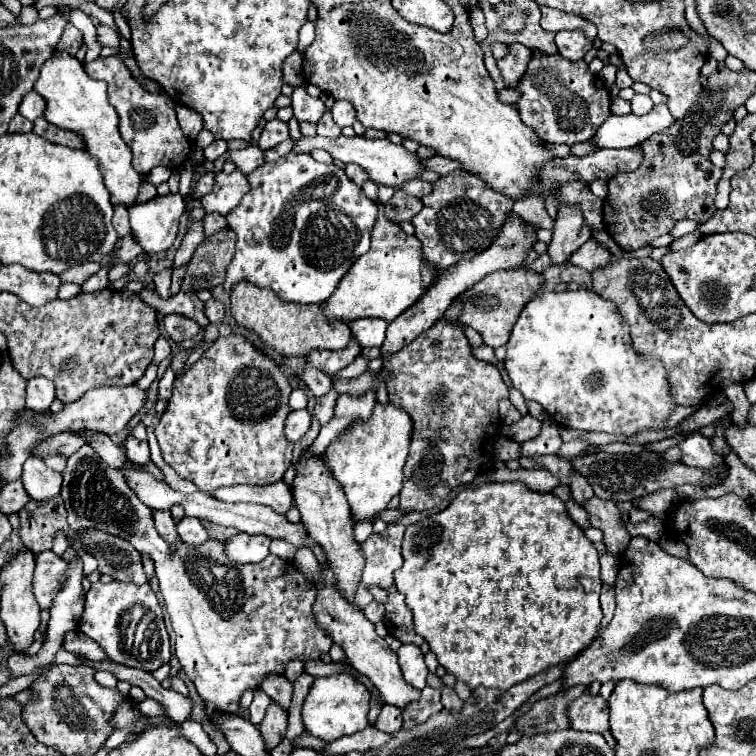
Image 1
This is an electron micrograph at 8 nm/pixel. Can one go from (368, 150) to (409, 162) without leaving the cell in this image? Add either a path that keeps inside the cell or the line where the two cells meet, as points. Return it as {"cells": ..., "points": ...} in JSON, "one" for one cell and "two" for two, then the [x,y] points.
{"cells":"one","points":[[388,153]]}

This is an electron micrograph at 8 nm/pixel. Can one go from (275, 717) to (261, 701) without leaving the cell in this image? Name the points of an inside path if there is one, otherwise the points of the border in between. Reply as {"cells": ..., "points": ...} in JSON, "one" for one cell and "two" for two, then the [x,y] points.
{"cells":"two","points":[[258,726],[262,722],[262,719],[264,719],[268,707],[271,706],[273,702]]}

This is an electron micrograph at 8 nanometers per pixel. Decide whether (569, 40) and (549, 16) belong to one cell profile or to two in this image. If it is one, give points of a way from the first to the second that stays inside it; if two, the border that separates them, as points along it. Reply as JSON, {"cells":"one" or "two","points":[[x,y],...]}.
{"cells":"two","points":[[555,34],[563,30],[581,29],[590,39],[593,40]]}

